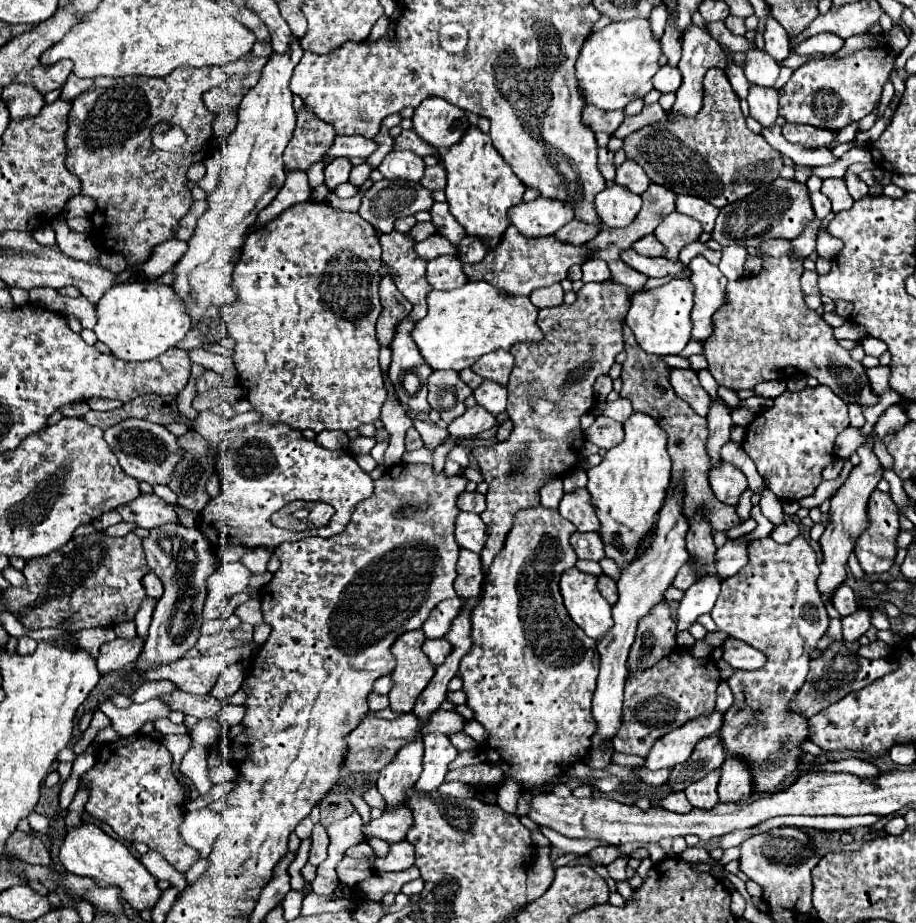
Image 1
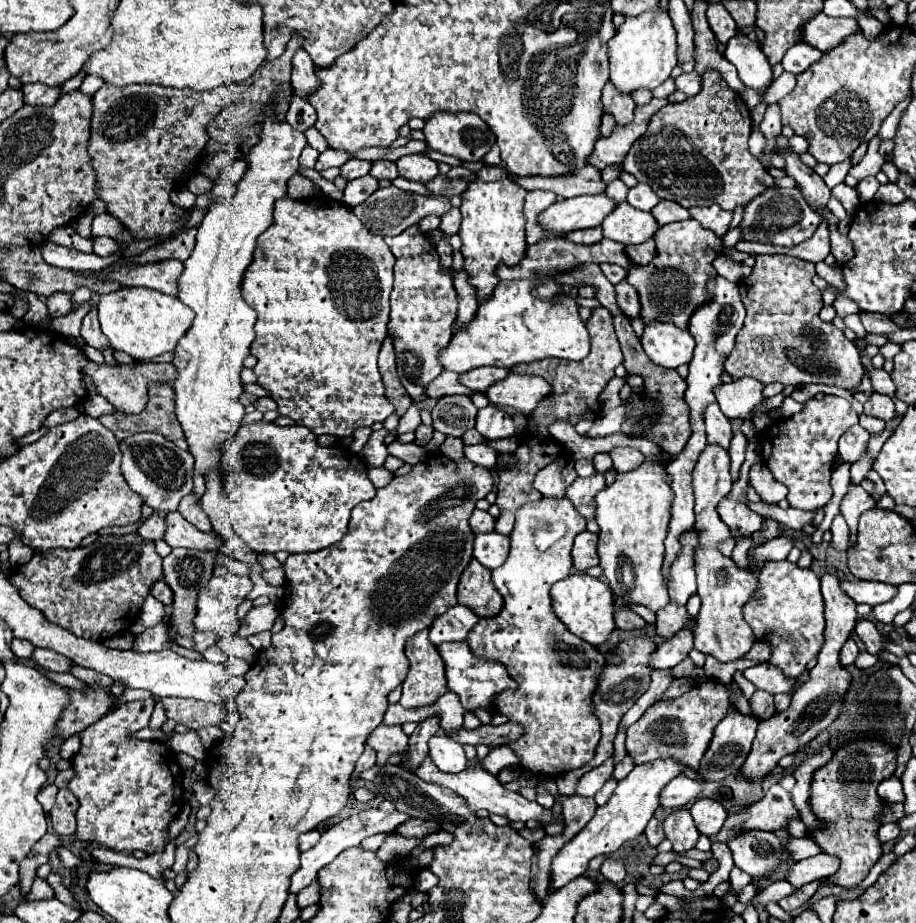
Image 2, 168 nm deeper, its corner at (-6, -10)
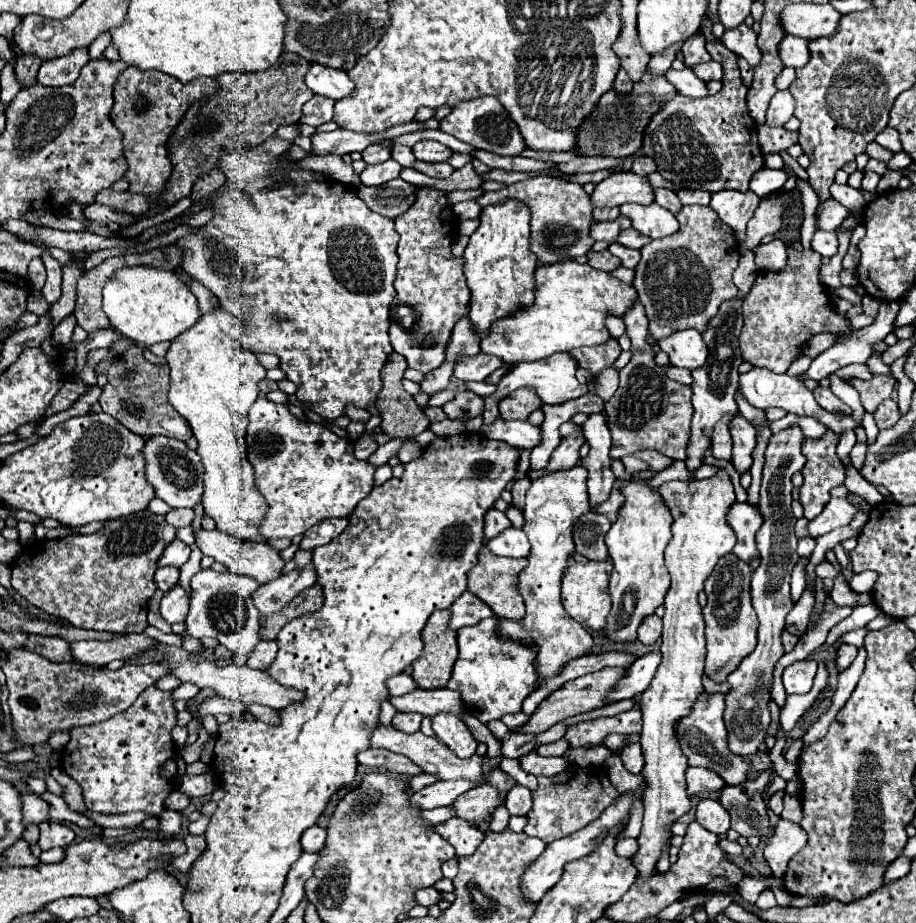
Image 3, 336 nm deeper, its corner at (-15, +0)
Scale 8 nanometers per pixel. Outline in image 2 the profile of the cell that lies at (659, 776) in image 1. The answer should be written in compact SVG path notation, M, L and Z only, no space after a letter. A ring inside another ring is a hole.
M686 775L674 777L660 793L660 805L668 809L680 809L688 805L692 799L698 799L702 795L702 785Z

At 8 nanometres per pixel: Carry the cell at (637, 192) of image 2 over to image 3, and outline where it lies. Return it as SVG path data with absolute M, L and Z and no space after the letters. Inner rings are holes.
M653 189L653 195L655 195L655 203L669 209L671 213L677 213L681 209L679 197L671 189Z

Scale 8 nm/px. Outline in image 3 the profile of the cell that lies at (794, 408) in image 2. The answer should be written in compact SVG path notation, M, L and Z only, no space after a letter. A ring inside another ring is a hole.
M875 375L871 381L853 379L849 385L853 385L859 391L861 405L865 407L865 411L873 413L879 407L879 403L891 395L895 379L893 377L877 377Z

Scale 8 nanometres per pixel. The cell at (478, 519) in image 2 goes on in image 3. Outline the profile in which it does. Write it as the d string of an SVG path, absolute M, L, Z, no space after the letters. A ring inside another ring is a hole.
M497 509L487 511L487 515L485 515L485 539L497 537L507 527L511 527L511 521L505 517L503 511L497 511Z

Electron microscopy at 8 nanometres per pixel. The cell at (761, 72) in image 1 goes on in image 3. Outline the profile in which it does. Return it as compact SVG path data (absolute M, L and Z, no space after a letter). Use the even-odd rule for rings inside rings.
M741 23L737 29L725 31L721 41L727 49L745 57L745 61L751 67L757 67L761 63L761 51L757 47L757 33L751 27L747 27L745 23Z

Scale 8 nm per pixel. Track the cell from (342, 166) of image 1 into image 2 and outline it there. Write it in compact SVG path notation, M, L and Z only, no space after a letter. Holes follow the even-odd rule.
M350 159L350 161L346 161L346 163L342 165L342 175L344 175L348 181L352 181L352 179L358 179L358 177L366 175L366 173L370 171L370 167L372 167L370 161Z

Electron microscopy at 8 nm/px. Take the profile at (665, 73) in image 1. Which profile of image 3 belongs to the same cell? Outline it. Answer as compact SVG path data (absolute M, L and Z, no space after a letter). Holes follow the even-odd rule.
M717 61L699 63L699 67L691 67L691 71L703 81L719 81L721 79L721 65Z

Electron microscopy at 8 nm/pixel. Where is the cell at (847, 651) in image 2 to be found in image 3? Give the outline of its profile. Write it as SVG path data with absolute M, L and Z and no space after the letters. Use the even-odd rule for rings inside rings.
M841 645L839 651L837 651L837 667L839 667L839 671L847 669L853 663L855 657L857 657L857 647L855 645Z

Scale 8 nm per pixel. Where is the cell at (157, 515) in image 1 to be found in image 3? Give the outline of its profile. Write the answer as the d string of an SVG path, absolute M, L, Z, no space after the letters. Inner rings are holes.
M203 527L197 529L197 531L193 531L193 537L197 539L197 547L201 549L203 555L209 555L209 557L217 559L219 563L227 565L233 573L255 577L261 585L269 583L269 581L273 581L273 579L277 579L281 575L283 561L281 561L279 553L273 547L269 547L267 543L241 543L239 539L227 535L225 531L219 531L219 529L207 531Z

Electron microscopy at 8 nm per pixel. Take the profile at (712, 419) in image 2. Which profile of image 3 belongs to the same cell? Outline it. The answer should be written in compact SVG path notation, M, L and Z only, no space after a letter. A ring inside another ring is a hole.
M735 415L729 423L729 431L733 437L733 467L737 469L737 473L749 471L753 459L751 459L751 451L755 449L755 427L743 417L743 415Z

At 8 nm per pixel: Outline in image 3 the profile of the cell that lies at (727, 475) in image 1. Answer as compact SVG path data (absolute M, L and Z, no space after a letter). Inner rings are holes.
M735 501L729 507L727 523L737 533L737 545L735 545L733 553L739 555L739 559L743 559L743 561L751 561L751 559L759 557L759 551L755 545L755 533L763 521L761 521L761 515L757 513L757 507L751 503Z

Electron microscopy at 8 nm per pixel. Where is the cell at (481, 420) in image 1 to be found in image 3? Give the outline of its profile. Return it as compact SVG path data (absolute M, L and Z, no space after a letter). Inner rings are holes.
M517 389L507 399L499 401L503 421L525 421L531 411L541 407L541 399L531 389Z

